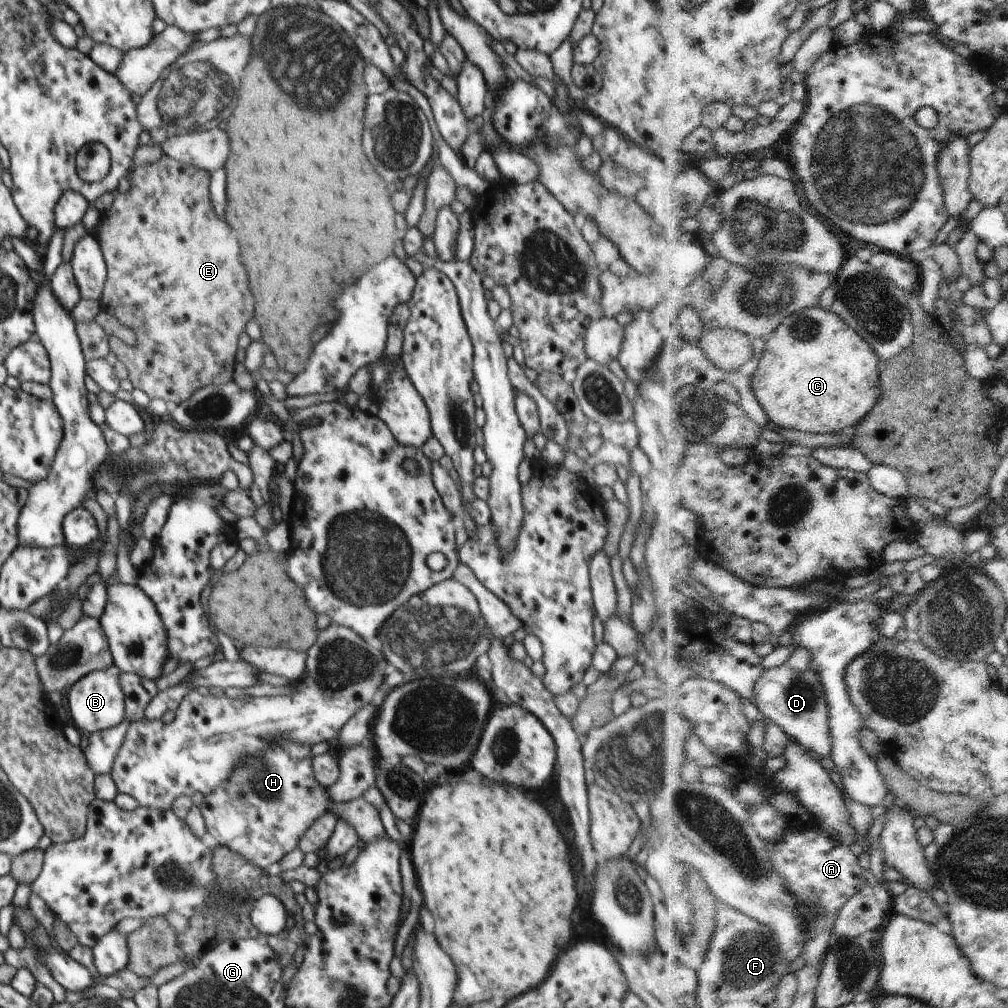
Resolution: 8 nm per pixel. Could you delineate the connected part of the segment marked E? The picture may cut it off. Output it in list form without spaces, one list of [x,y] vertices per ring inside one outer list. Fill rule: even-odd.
[[[164,155],[158,162],[148,163],[146,166],[133,168],[131,190],[128,194],[119,193],[115,196],[113,206],[102,212],[100,226],[96,233],[92,234],[100,243],[105,263],[107,264],[107,277],[103,286],[103,294],[100,298],[101,308],[109,312],[118,322],[131,328],[136,335],[136,344],[128,345],[120,338],[110,335],[109,347],[128,369],[128,380],[132,382],[133,388],[139,388],[146,392],[150,399],[162,398],[165,402],[180,404],[190,398],[198,389],[208,385],[223,385],[233,380],[235,371],[236,350],[238,350],[238,336],[244,332],[246,323],[254,316],[254,296],[248,288],[248,276],[240,262],[240,246],[238,238],[232,234],[228,224],[220,220],[214,212],[211,203],[209,184],[211,173],[202,170],[193,164],[186,164],[175,158]]]

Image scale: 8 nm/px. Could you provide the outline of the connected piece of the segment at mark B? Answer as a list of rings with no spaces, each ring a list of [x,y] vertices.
[[[112,665],[106,670],[91,672],[77,680],[68,692],[68,718],[81,734],[92,734],[118,726],[125,717],[125,694],[119,683],[121,670]]]

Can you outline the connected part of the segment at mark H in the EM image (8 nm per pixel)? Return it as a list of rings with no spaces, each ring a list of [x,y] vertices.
[[[280,737],[279,741],[270,743],[260,756],[248,755],[243,761],[236,763],[232,774],[211,793],[204,795],[199,809],[204,817],[207,832],[210,832],[223,847],[228,847],[234,853],[240,853],[243,862],[254,863],[263,869],[274,862],[279,862],[288,852],[292,852],[307,830],[326,813],[334,813],[337,820],[347,822],[365,844],[375,843],[388,836],[384,831],[379,811],[363,796],[343,803],[331,799],[328,787],[322,786],[316,780],[312,768],[314,758],[312,746]]]

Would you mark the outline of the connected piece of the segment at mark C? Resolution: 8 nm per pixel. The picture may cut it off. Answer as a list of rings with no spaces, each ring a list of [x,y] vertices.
[[[810,307],[806,310],[794,313],[784,321],[784,324],[766,340],[764,356],[760,364],[756,366],[754,388],[759,402],[768,414],[770,420],[792,430],[807,433],[836,433],[842,432],[848,426],[858,426],[875,408],[883,398],[884,389],[882,384],[883,360],[879,358],[877,350],[857,330],[854,330],[839,314],[831,309],[824,310],[822,307]]]

